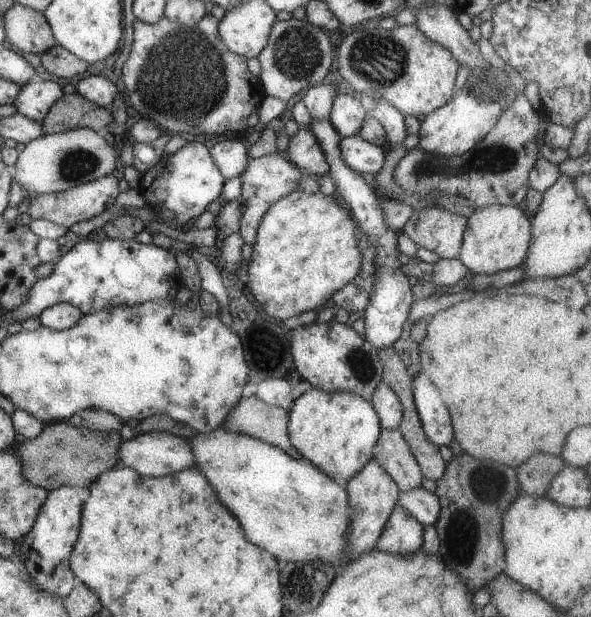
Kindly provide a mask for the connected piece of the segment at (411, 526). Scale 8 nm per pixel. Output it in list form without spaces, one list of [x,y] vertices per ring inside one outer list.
[[[397,505],[380,535],[377,549],[398,556],[414,556],[423,550],[424,527]]]

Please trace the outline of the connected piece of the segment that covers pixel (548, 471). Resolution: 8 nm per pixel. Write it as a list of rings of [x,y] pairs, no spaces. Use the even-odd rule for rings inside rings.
[[[548,453],[533,454],[517,467],[517,479],[520,483],[521,492],[525,495],[544,496],[554,476],[566,466],[561,456],[554,456]]]

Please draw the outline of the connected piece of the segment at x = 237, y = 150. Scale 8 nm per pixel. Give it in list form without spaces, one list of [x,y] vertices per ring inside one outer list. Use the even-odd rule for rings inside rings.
[[[222,140],[218,144],[209,142],[209,152],[225,180],[241,177],[246,171],[249,154],[240,140]]]

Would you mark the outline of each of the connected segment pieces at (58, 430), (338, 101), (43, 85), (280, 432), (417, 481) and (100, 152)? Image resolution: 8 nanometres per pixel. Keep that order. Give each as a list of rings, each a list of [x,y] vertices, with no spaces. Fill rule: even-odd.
[[[68,421],[48,424],[34,439],[23,439],[18,448],[22,476],[32,485],[52,491],[60,486],[90,487],[104,472],[119,466],[120,432],[100,432],[75,428]]]
[[[338,91],[332,104],[329,122],[340,137],[350,137],[359,135],[367,116],[360,99]]]
[[[36,78],[20,88],[14,106],[18,114],[34,122],[41,122],[52,108],[52,104],[61,100],[63,95],[63,89],[56,82]]]
[[[255,396],[240,398],[240,402],[230,410],[224,424],[228,432],[246,434],[257,440],[280,448],[290,457],[304,458],[290,443],[288,437],[289,412],[258,400]]]
[[[382,429],[373,448],[373,459],[396,482],[401,492],[421,487],[422,472],[399,429]]]
[[[90,128],[43,135],[26,144],[13,165],[12,180],[30,194],[64,192],[70,188],[118,173],[122,166],[120,152],[104,136]]]

